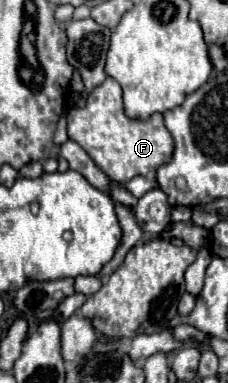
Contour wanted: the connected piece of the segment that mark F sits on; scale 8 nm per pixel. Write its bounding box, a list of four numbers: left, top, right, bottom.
[68,78,174,184]

